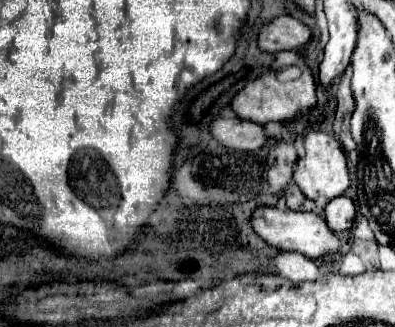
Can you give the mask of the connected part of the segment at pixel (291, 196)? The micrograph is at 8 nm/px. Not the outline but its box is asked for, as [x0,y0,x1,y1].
[283,183,319,213]

